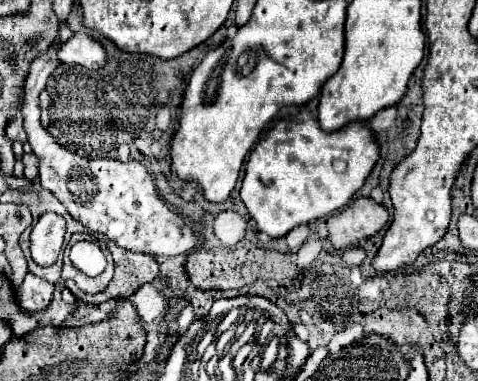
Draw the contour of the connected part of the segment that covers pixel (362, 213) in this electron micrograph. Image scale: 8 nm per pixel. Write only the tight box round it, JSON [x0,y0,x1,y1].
[328,197,388,249]

